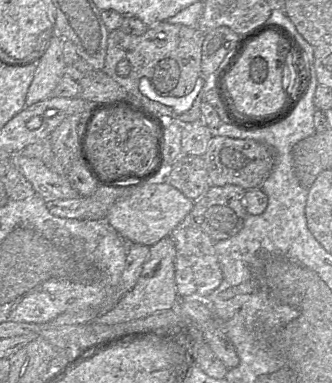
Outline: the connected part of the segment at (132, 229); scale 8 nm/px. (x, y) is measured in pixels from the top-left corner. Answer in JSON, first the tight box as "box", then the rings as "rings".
{"box":[106,179,195,246],"rings":[[[163,179],[146,182],[132,187],[131,194],[116,202],[108,211],[106,220],[129,244],[152,246],[164,237],[188,216],[195,201]]]}

